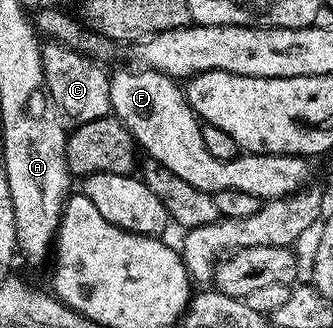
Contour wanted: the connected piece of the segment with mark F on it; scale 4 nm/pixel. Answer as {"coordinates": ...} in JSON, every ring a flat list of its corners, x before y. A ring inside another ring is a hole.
{"coordinates":[[141,67,140,72,120,68,109,75,111,115,130,130,139,151,149,160,162,162,166,170,178,174,182,182,190,182,194,190,243,190,254,194,261,202,276,200,299,192,309,183,312,168,303,156,258,156,241,154,232,160,214,158,202,142,202,124,196,111,188,104,185,89,173,77]]}

